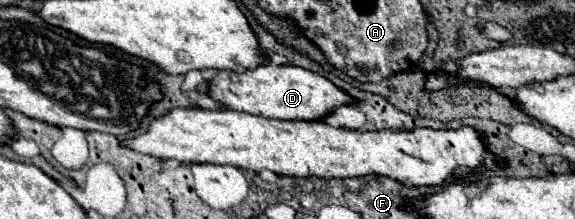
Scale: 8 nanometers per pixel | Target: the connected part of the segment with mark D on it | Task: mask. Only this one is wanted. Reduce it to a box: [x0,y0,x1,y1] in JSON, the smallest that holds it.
[210,65,354,121]

